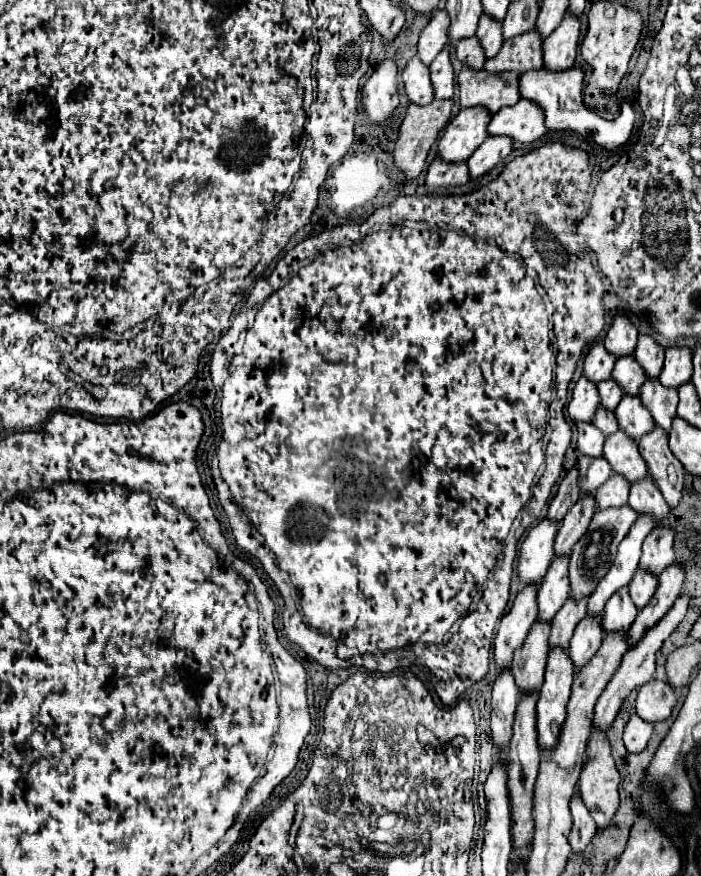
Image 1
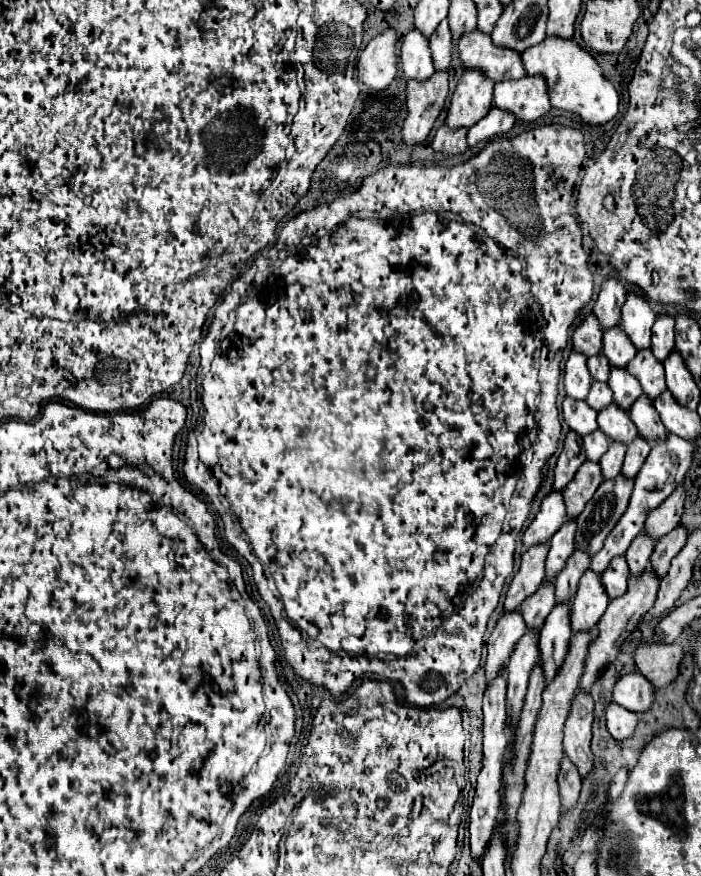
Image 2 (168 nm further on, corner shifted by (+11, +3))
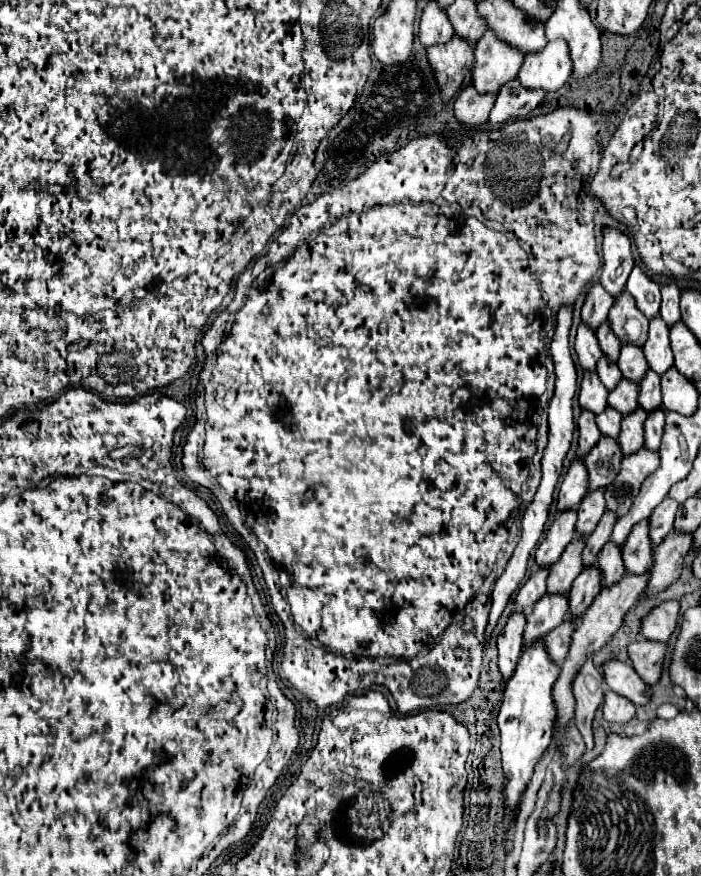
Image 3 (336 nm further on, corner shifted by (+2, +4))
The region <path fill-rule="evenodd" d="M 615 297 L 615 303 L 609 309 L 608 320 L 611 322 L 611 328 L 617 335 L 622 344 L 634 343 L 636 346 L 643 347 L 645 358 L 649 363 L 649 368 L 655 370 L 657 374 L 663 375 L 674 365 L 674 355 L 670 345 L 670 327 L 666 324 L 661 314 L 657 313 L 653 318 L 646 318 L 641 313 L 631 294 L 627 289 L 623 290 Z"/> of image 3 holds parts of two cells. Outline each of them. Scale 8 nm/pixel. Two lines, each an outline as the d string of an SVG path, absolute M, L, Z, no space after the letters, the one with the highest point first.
M627 289L615 297L615 303L609 309L608 320L611 328L622 344L634 343L642 347L648 338L650 319L641 313Z
M661 314L650 318L648 338L644 343L643 352L649 363L649 368L657 374L663 375L674 365L674 355L670 345L670 327L666 324Z

